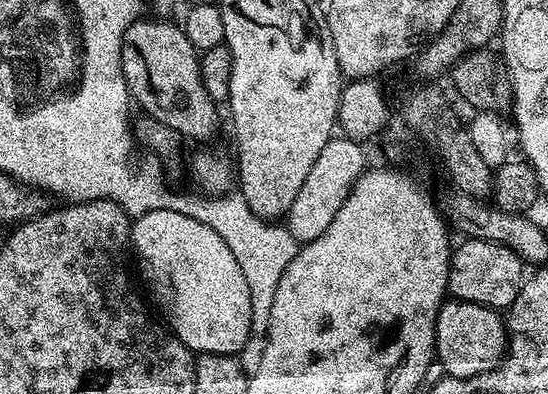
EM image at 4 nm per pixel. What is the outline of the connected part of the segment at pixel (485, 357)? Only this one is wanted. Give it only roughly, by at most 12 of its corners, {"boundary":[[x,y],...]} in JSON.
{"boundary":[[445,301],[436,358],[449,378],[490,372],[506,322],[490,306]]}

